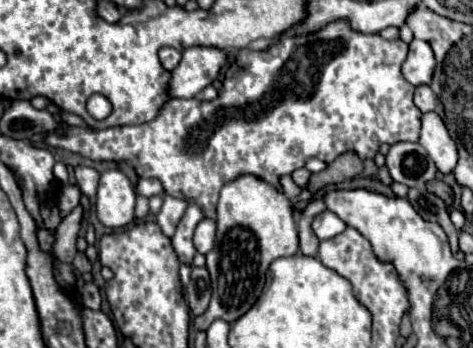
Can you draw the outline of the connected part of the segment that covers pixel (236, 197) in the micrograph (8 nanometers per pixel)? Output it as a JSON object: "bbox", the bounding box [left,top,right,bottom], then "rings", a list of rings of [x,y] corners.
{"bbox":[195,174,299,330],"rings":[[[249,174],[225,184],[217,204],[217,242],[215,248],[207,252],[207,270],[211,274],[213,298],[209,310],[195,318],[195,330],[207,330],[211,322],[215,322],[217,318],[233,324],[261,296],[261,290],[265,286],[265,272],[269,264],[275,258],[283,258],[283,256],[289,258],[297,252],[299,252],[299,240],[297,240],[297,224],[293,218],[293,206],[283,192],[275,190],[271,184]]]}

